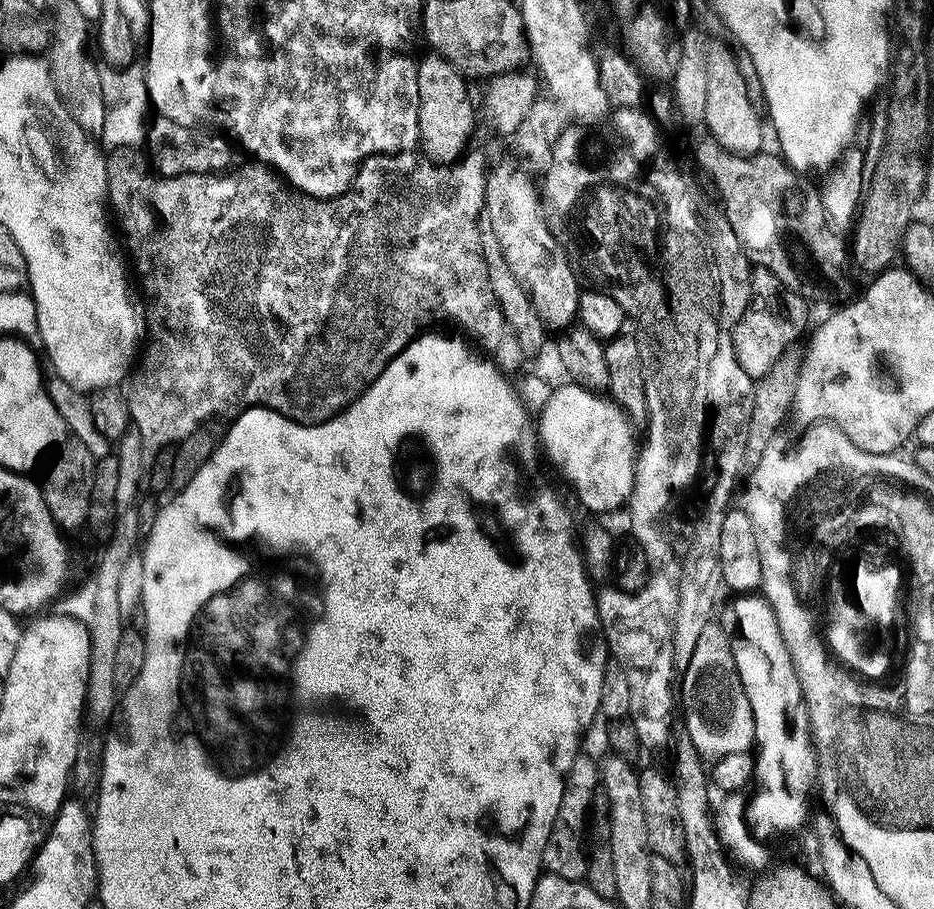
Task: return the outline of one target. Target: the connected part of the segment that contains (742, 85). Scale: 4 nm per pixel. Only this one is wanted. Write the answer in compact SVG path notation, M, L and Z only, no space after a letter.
M713 43L708 49L708 69L710 70L710 94L706 98L706 128L712 131L709 132L711 139L736 156L761 155L765 151L764 128L766 132L766 124L762 119L761 109L759 112L755 102L752 101L752 92L748 89L748 80L744 77L743 70L740 69L739 58L726 45Z

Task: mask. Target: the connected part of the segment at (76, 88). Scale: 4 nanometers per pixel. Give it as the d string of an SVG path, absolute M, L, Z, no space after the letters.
M57 13L56 28L54 26L54 43L51 45L50 67L52 76L60 90L60 96L66 102L70 114L74 114L74 122L82 126L90 134L103 133L106 122L106 100L102 90L102 68L94 54L94 36L88 33L89 25L81 18L68 18L65 13Z

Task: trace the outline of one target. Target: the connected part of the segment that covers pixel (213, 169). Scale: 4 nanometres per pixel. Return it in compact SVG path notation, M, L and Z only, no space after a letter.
M157 119L157 124L153 123L150 128L150 160L155 171L162 176L215 176L217 174L228 174L241 167L242 152L239 147L227 135L215 136L212 132L200 132L199 127L187 128L181 124L175 124L173 120Z

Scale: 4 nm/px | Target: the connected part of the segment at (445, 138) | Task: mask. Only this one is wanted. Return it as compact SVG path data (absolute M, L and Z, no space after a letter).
M431 54L432 56L428 56L419 61L418 67L418 82L419 82L419 90L420 90L420 148L422 149L423 155L427 157L427 159L431 160L433 164L443 164L445 166L450 164L459 164L461 160L463 160L466 156L466 153L469 151L470 146L468 143L472 140L472 135L476 132L476 108L472 105L472 96L468 93L468 84L469 81L466 79L463 71L457 68L455 64L450 60L445 60L443 56L439 54Z

